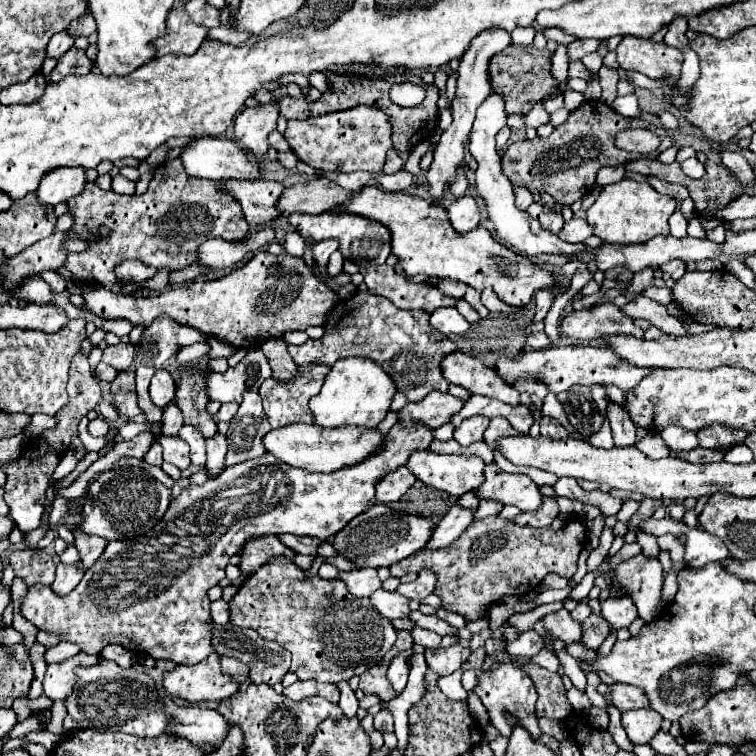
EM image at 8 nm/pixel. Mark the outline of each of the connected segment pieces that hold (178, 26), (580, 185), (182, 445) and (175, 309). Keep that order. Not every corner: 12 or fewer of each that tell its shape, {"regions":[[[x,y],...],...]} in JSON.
{"regions":[[[171,10],[165,36],[153,42],[155,58],[195,54],[207,28],[183,10]],[[585,102],[547,140],[513,142],[501,158],[513,186],[559,208],[591,192],[603,166],[637,160],[615,136],[665,128]],[[161,436],[163,460],[185,470],[189,448],[177,436]],[[259,250],[159,296],[85,286],[85,308],[261,348],[321,326],[337,296],[303,258]]]}

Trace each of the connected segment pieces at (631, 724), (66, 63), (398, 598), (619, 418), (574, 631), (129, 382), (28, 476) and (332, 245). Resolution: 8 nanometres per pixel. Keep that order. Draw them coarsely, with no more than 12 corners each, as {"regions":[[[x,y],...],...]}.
{"regions":[[[651,708],[621,712],[633,744],[649,744],[663,718]],[[69,48],[51,72],[51,82],[69,74],[89,74],[93,62]],[[379,588],[369,596],[389,620],[409,616],[409,600]],[[609,404],[615,446],[635,446],[637,426],[619,404]],[[565,608],[541,618],[545,630],[565,644],[579,642],[581,624]],[[119,372],[111,382],[117,412],[137,420],[143,412],[137,404],[135,372]],[[85,352],[69,368],[69,404],[21,456],[3,464],[5,502],[21,532],[39,526],[47,488],[101,400]],[[335,240],[315,242],[311,252],[321,274],[327,260],[337,250]]]}

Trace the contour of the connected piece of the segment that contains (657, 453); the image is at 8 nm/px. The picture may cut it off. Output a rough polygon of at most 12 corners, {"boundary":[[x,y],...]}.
{"boundary":[[647,434],[637,442],[641,452],[651,458],[671,454],[659,434]]}

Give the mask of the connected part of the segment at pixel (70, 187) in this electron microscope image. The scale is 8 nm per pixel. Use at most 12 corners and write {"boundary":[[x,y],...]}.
{"boundary":[[83,168],[43,174],[35,194],[41,204],[67,202],[83,190]]}

